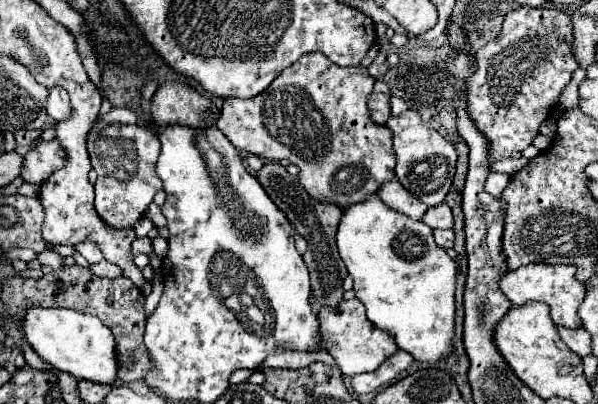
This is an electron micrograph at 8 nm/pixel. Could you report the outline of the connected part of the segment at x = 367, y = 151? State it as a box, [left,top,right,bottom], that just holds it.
[216,54,396,210]

